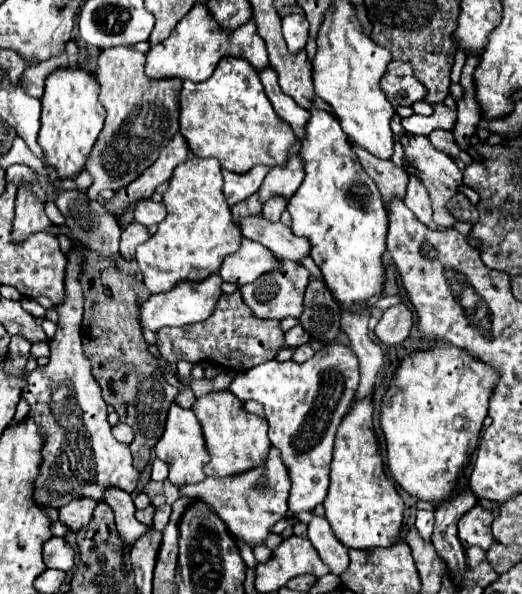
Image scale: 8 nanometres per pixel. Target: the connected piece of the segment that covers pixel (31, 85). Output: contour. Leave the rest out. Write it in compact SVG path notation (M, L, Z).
M65 53L54 56L54 58L48 58L48 60L40 62L38 66L28 66L22 74L22 86L30 96L42 98L46 76L50 76L58 68L68 68L68 66L70 64L68 64L68 56Z

